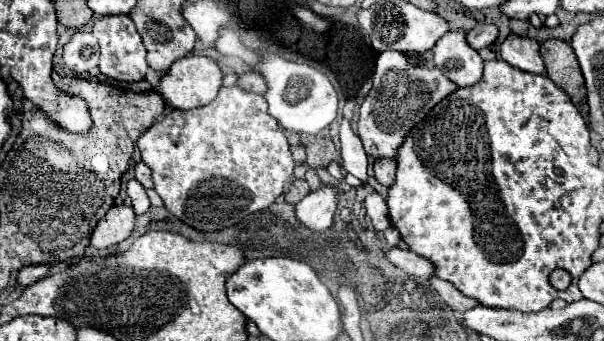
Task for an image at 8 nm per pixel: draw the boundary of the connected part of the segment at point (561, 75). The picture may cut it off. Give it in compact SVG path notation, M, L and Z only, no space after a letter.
M548 39L540 45L540 55L546 65L546 75L570 95L576 109L588 117L588 105L586 105L586 89L584 89L584 77L580 73L580 65L576 61L576 55L570 47L570 43L560 39Z

